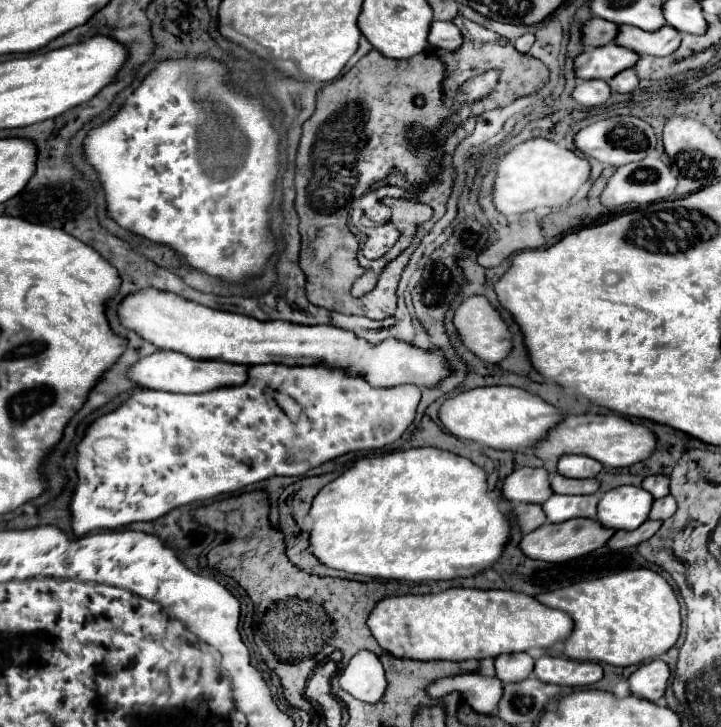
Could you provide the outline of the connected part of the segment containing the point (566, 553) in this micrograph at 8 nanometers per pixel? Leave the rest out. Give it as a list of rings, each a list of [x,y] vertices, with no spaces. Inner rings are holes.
[[[568,519],[564,523],[546,523],[546,525],[534,529],[532,533],[524,535],[524,539],[520,541],[520,547],[532,559],[562,563],[562,561],[570,561],[570,559],[576,559],[576,557],[582,557],[586,553],[600,549],[602,545],[608,543],[608,539],[612,535],[614,535],[614,531],[600,525],[596,519]]]

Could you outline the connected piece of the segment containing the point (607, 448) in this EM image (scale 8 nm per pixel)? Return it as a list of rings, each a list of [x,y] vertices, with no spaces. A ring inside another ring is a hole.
[[[566,415],[560,425],[552,431],[552,437],[534,449],[534,455],[546,459],[548,455],[560,457],[564,453],[584,453],[598,459],[606,467],[630,467],[638,461],[648,459],[656,449],[656,435],[640,425],[632,423],[622,415]]]

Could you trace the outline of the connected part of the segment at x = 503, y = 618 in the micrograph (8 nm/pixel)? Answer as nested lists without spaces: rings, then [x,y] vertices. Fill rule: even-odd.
[[[458,587],[438,595],[386,597],[370,613],[368,627],[378,645],[396,657],[468,661],[522,653],[532,647],[552,649],[574,631],[574,621],[568,613],[546,607],[524,593]]]

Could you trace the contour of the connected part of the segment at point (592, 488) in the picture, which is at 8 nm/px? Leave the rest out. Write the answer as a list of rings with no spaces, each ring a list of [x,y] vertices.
[[[554,475],[552,489],[554,493],[564,493],[564,495],[590,495],[600,491],[600,481],[598,479],[568,479],[562,475]]]

